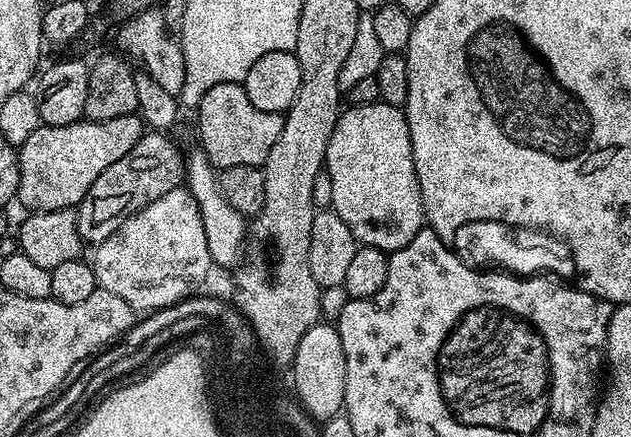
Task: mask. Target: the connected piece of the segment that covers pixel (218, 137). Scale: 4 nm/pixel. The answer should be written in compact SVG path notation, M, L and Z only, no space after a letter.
M225 83L212 85L208 93L199 101L196 108L198 114L198 139L200 149L208 157L208 161L216 169L248 165L262 167L268 153L272 153L272 145L276 145L276 137L280 137L280 129L284 129L285 114L277 111L256 109L252 101L248 101L248 93L242 83Z

